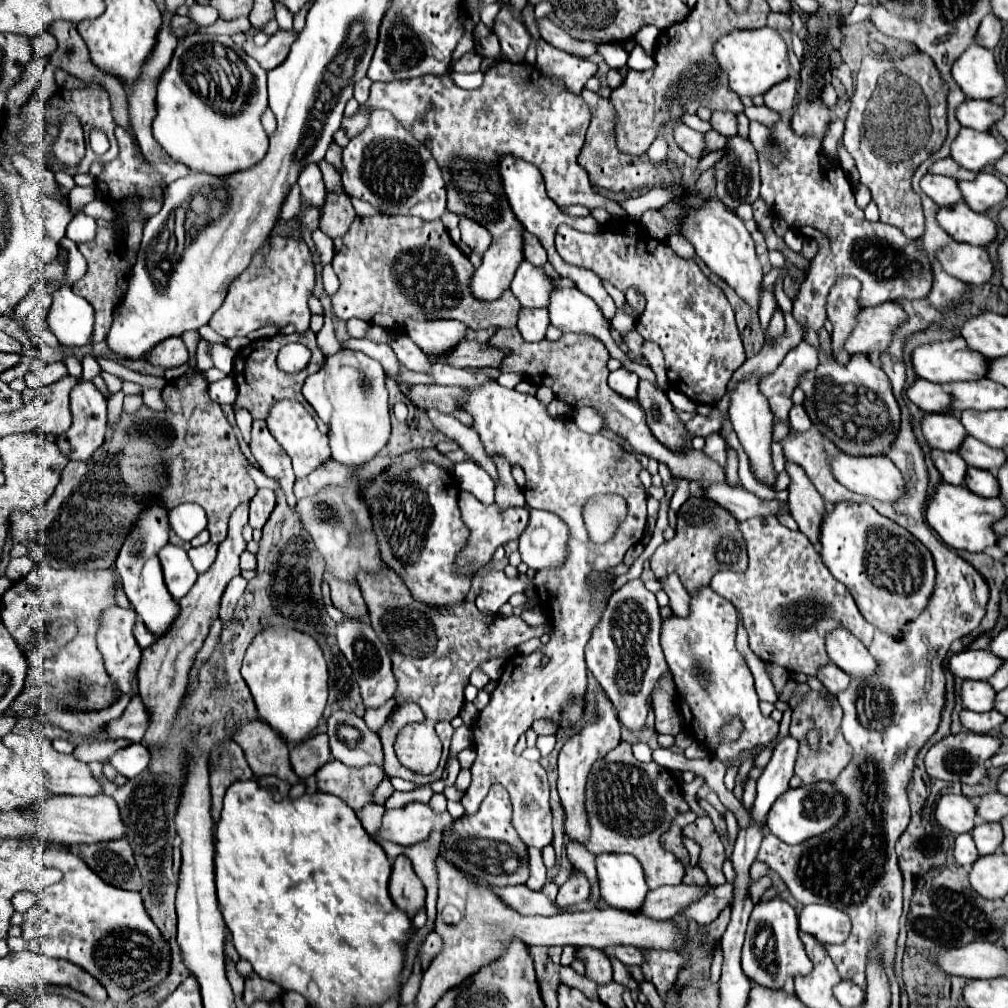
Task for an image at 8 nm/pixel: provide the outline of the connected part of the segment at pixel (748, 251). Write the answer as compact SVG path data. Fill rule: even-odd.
M708 200L698 212L692 216L686 216L686 222L682 226L682 236L692 242L696 248L696 254L704 260L704 264L720 276L750 308L758 310L760 296L764 292L762 288L762 266L758 262L758 256L754 252L754 242L750 238L750 232L744 228L744 222L728 210L720 200Z

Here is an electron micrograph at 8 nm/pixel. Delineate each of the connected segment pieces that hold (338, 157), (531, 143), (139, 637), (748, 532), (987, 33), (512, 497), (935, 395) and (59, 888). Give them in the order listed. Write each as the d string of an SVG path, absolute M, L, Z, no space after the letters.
M336 142L330 144L330 148L328 148L324 160L328 160L328 162L336 168L336 172L342 174L342 170L344 170L344 166L342 166L342 148L340 148Z
M496 62L492 68L484 72L484 82L476 90L462 90L458 88L448 74L444 76L420 76L410 80L398 80L398 82L374 82L370 88L368 102L358 108L358 112L352 118L344 118L340 128L346 132L348 138L358 136L362 128L368 124L368 116L372 110L382 108L396 116L396 120L402 122L402 126L426 148L432 152L434 160L442 168L442 176L446 182L446 194L448 194L448 212L454 212L458 216L466 216L476 220L478 224L486 226L486 230L492 234L490 250L482 258L482 266L476 268L472 278L472 292L480 300L496 300L500 294L510 286L510 280L514 278L514 272L518 270L520 262L524 260L522 254L522 232L524 228L514 220L514 212L510 212L510 204L506 204L506 194L502 192L502 180L498 180L498 160L506 154L514 158L522 158L526 162L532 162L541 171L548 196L559 206L566 207L572 204L582 204L590 210L604 208L612 214L614 220L626 222L628 214L626 210L612 198L606 198L594 190L594 186L588 182L588 174L584 168L576 162L576 156L584 144L584 134L590 124L590 108L582 100L582 96L576 96L566 90L562 80L538 72L534 64L524 62Z
M141 620L135 624L133 634L141 649L147 648L156 640L155 636L146 628Z
M774 516L744 520L740 522L740 530L748 546L748 570L742 574L718 572L712 578L710 588L714 588L718 596L730 600L736 606L742 626L748 632L750 648L760 660L778 664L786 668L788 672L802 672L806 676L816 676L818 670L826 666L826 642L824 640L828 632L832 632L834 628L840 628L840 626L846 628L864 646L872 642L874 626L868 624L864 616L858 612L850 592L842 584L838 584L834 576L830 576L830 570L822 564L822 558L818 556L816 548L810 544L810 540L806 540L806 536L800 530L790 532Z
M988 14L980 28L978 28L978 34L976 34L976 44L992 50L996 48L996 44L1000 42L1000 36L1002 36L1002 22L994 16L994 14Z
M492 456L498 472L500 472L500 484L496 486L496 504L500 510L506 510L512 504L524 504L522 488L516 486L512 474L510 474L510 462L506 462L506 456Z
M918 378L914 386L908 388L908 398L928 414L934 414L934 412L946 414L946 404L950 404L950 394L944 390L944 386L922 378Z
M52 846L42 856L46 868L58 868L64 876L58 884L44 886L44 890L22 890L12 896L14 912L17 902L24 900L31 905L22 922L22 938L29 940L28 948L46 958L68 960L80 966L106 988L114 1002L126 1002L160 984L170 972L172 952L162 932L158 932L156 924L150 920L140 892L128 892L106 884L92 874L74 852Z

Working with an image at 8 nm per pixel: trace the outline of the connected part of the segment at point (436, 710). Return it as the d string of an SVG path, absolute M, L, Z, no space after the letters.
M388 566L378 576L362 572L358 584L368 604L370 622L390 652L398 684L394 692L396 706L406 700L420 704L424 714L433 718L434 725L438 720L450 722L458 716L472 670L492 656L508 658L518 644L550 632L548 624L530 628L520 616L502 618L498 614L482 614L472 602L460 602L452 608L428 608L412 598L410 590L406 590L404 582Z

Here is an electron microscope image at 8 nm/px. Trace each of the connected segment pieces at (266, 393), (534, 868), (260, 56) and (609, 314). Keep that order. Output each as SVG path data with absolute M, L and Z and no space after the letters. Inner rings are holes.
M312 330L302 332L302 336L300 336L300 334L288 334L288 336L276 334L276 336L272 336L272 338L260 338L260 340L250 342L246 348L242 348L242 350L234 356L234 372L232 372L232 378L234 378L236 388L238 388L238 396L236 396L234 404L232 404L234 412L240 410L240 408L244 408L244 410L250 412L250 416L252 416L254 420L262 420L262 418L268 416L268 408L270 408L276 400L292 398L292 400L298 400L298 402L312 414L312 418L318 422L318 430L320 430L322 434L326 434L326 424L324 424L322 420L318 420L318 414L316 414L314 408L304 400L304 396L302 396L302 392L300 392L304 380L306 380L310 374L318 372L318 368L322 368L324 360L326 360L326 358L324 358L324 354L322 354L320 348L318 348L318 344L316 344L316 334L314 334ZM290 342L302 342L302 344L304 344L306 348L310 348L310 352L312 352L310 364L308 364L302 372L298 372L298 374L286 374L286 372L282 372L282 370L276 366L278 350L280 350L282 346L290 344Z
M528 848L528 858L530 858L530 878L526 882L526 886L530 890L542 890L542 886L546 884L548 876L546 876L546 866L542 862L542 852L536 848Z
M278 30L274 36L270 36L268 44L264 44L264 46L258 48L252 40L248 40L244 44L244 50L252 58L256 58L264 70L272 70L274 66L280 66L286 60L286 56L288 56L290 46L294 44L294 40L296 40L294 32L280 32Z
M572 266L572 278L570 280L574 280L576 286L578 286L578 290L582 290L586 296L590 296L602 308L602 312L604 312L606 318L610 318L610 320L614 318L616 304L608 296L608 292L602 288L600 278L594 272L584 270L584 268L578 268L578 266Z

